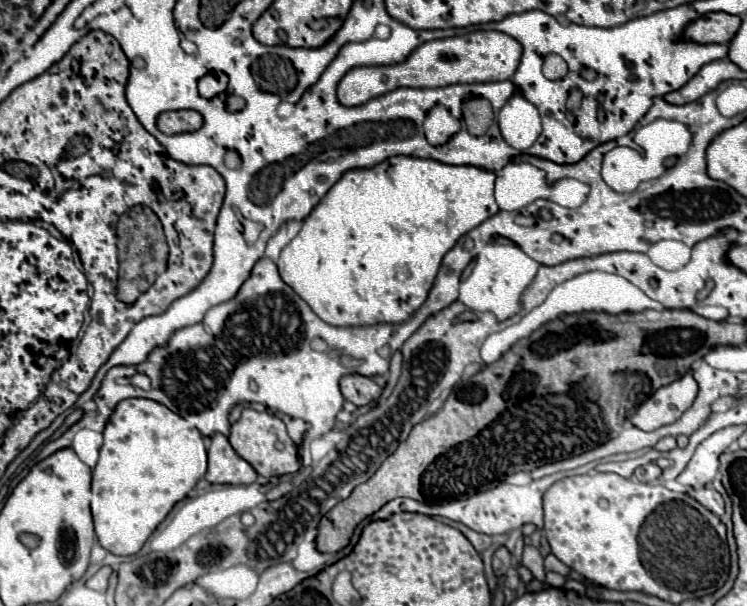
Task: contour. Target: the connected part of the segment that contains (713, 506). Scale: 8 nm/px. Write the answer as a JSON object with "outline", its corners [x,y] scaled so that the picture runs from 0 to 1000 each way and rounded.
{"outline":[[[938,805],[938,809],[933,809],[928,815],[928,822],[933,828],[938,828],[944,838],[949,838],[954,848],[960,848],[960,851],[968,851],[971,848],[968,818],[960,809],[954,809],[954,805]]]}

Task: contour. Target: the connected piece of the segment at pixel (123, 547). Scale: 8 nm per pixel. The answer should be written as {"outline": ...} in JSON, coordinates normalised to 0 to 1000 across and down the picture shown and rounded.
{"outline":[[[199,657],[162,660],[138,710],[141,729],[133,743],[133,762],[124,772],[124,865],[135,901],[159,917],[178,917],[189,908],[194,891],[205,881],[226,842],[245,825],[258,802],[274,785],[277,746],[269,713],[248,690],[229,680],[224,670]]]}

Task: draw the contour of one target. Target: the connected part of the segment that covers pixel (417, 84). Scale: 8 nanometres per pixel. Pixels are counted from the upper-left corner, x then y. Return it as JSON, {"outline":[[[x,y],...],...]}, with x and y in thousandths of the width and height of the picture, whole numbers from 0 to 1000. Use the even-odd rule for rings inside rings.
{"outline":[[[636,50],[620,59],[574,66],[553,83],[539,102],[523,109],[478,109],[470,112],[451,142],[451,162],[462,175],[481,175],[497,162],[523,152],[537,142],[548,145],[588,145],[601,139],[665,135],[681,132],[697,99],[697,73],[681,56],[665,50]]]}

